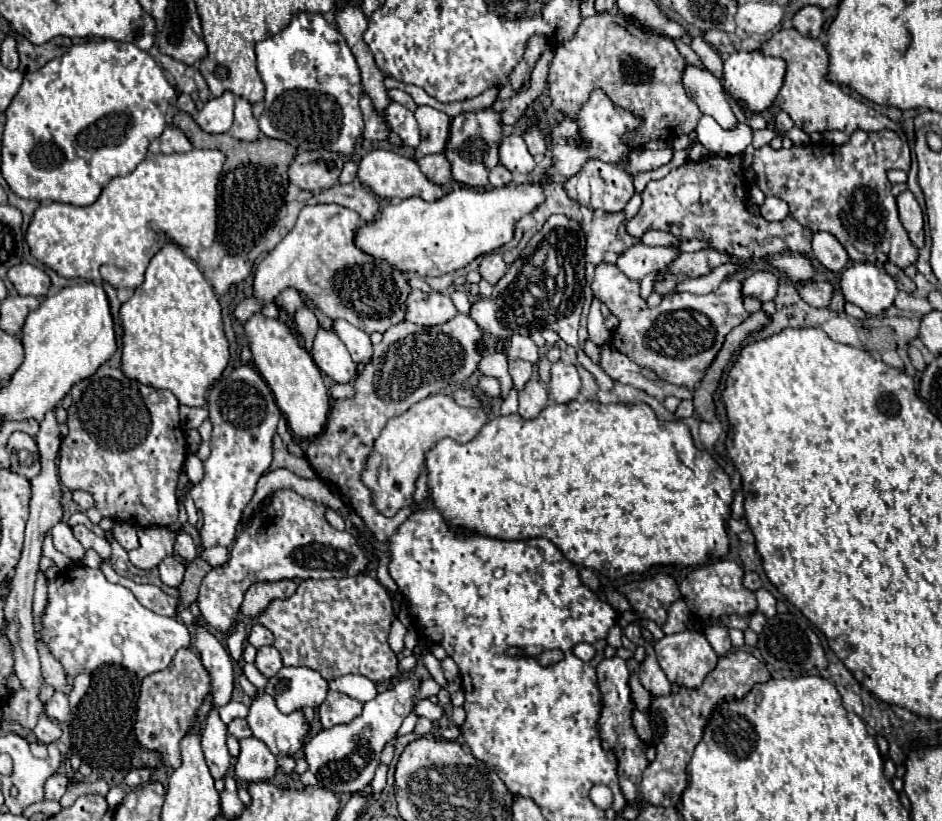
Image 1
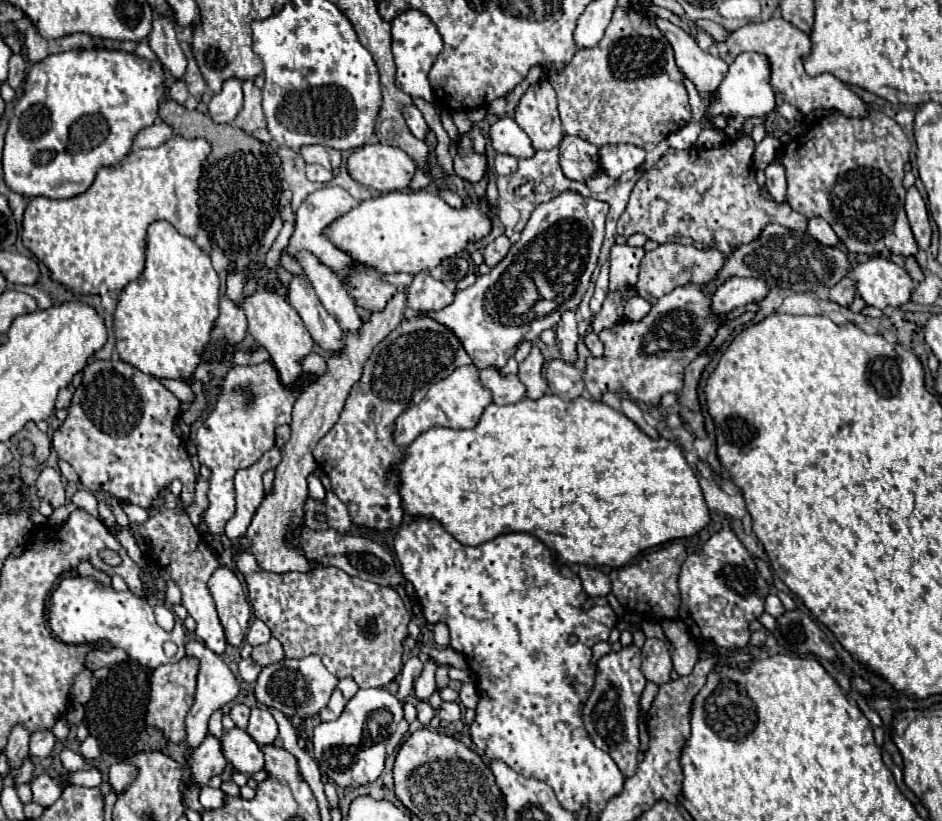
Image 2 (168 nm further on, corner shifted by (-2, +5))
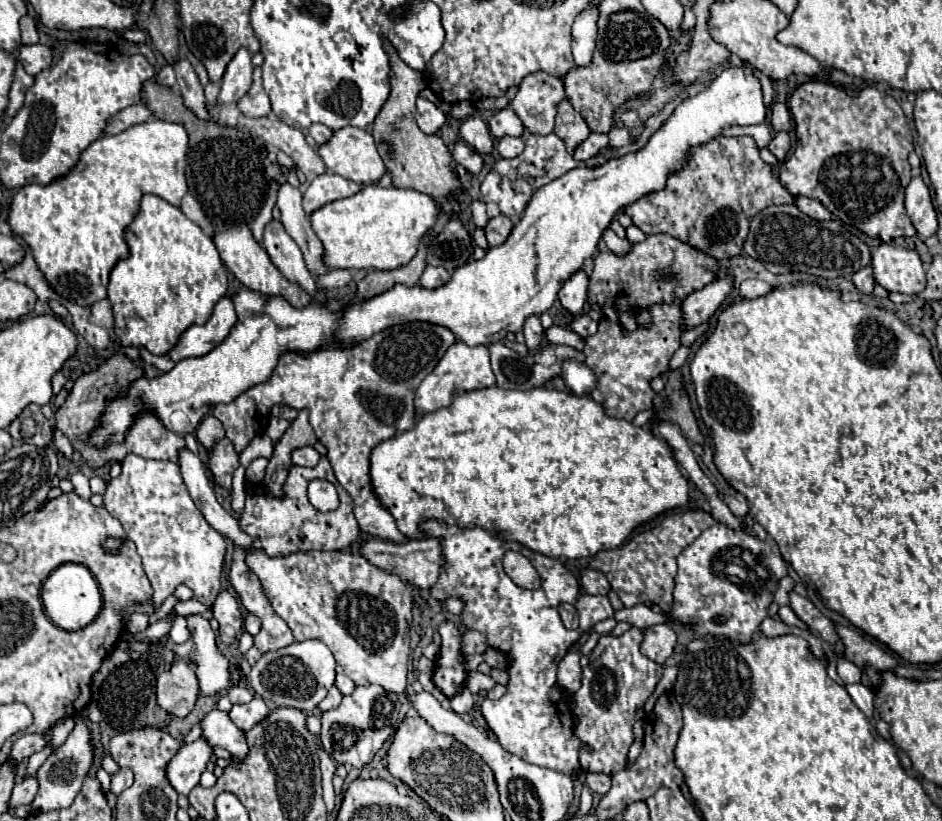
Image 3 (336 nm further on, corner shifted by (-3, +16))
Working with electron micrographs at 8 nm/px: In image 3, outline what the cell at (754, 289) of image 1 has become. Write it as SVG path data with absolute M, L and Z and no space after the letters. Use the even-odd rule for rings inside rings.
M725 278L725 280L713 280L705 288L689 294L681 302L681 312L683 312L681 324L683 324L683 328L691 330L691 328L707 322L709 316L719 308L719 304L731 292L731 288L733 288L733 282Z

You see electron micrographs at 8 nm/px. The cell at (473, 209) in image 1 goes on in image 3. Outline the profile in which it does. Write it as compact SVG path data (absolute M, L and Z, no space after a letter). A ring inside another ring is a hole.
M363 186L355 196L329 202L309 216L323 242L325 266L345 270L395 270L407 264L419 248L419 240L439 218L439 206L427 194L403 188Z

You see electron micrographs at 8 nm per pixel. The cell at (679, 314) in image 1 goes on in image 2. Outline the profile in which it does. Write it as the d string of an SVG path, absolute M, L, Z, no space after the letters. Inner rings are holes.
M706 285L676 287L658 299L642 321L622 321L600 333L604 357L590 357L584 383L592 399L600 401L602 393L624 387L634 399L658 405L664 393L678 393L684 385L684 367L694 361L714 341L722 327L720 315L712 311L712 293Z

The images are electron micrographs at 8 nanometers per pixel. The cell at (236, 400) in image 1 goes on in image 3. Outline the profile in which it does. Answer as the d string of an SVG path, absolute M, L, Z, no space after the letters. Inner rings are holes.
M407 322L407 324L387 328L375 336L371 336L369 340L357 342L351 348L321 348L321 350L313 350L313 352L289 352L289 354L281 356L277 368L273 370L271 378L267 382L249 388L247 392L243 392L229 404L217 404L211 410L211 414L223 422L227 438L233 442L235 450L241 452L255 434L265 430L267 416L269 416L269 410L273 404L309 408L311 410L311 426L317 434L317 440L321 440L327 448L327 454L329 454L327 458L333 466L337 480L353 498L353 512L355 512L355 518L357 518L361 530L369 536L383 538L383 540L389 540L395 544L403 544L407 538L397 530L395 518L381 506L381 502L377 500L377 496L371 490L369 454L379 442L383 442L399 432L405 432L417 424L415 392L417 392L421 380L427 374L431 374L433 368L437 366L437 352L441 358L453 342L457 342L455 334L443 326L429 324L429 322Z

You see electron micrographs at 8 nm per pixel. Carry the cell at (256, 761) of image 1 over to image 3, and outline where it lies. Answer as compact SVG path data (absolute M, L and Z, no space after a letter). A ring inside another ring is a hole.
M211 710L199 720L199 726L203 728L203 738L209 742L209 746L221 746L239 758L247 756L249 748L245 734L229 720L227 712Z

